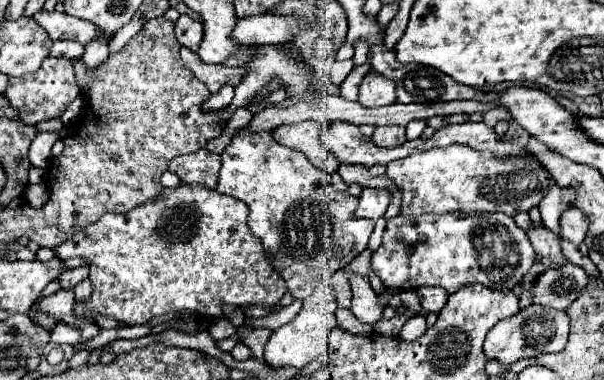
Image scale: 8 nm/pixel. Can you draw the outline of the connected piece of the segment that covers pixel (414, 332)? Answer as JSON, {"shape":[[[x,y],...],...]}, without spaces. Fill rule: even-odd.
{"shape":[[[413,315],[413,317],[409,317],[407,323],[401,327],[399,337],[405,339],[405,341],[415,341],[415,339],[419,339],[425,331],[427,331],[425,317],[423,317],[423,315]]]}

